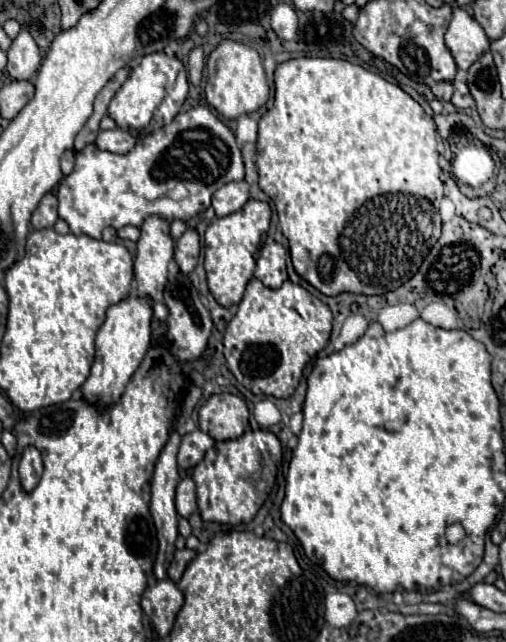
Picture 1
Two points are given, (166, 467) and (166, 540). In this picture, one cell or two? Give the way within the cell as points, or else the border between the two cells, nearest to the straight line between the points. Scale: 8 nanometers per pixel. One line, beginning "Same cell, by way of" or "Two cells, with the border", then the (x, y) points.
Same cell, by way of (160, 472), (162, 493), (168, 505), (171, 520)

